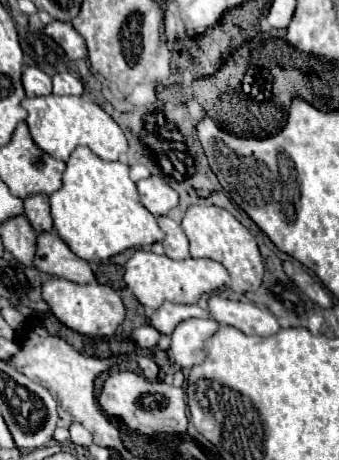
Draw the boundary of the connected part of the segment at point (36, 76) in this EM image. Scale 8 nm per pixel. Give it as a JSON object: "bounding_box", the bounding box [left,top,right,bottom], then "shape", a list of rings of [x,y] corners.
{"bounding_box":[23,67,51,97],"shape":[[[27,67],[23,71],[23,87],[27,97],[39,97],[51,93],[51,77],[37,67]]]}

